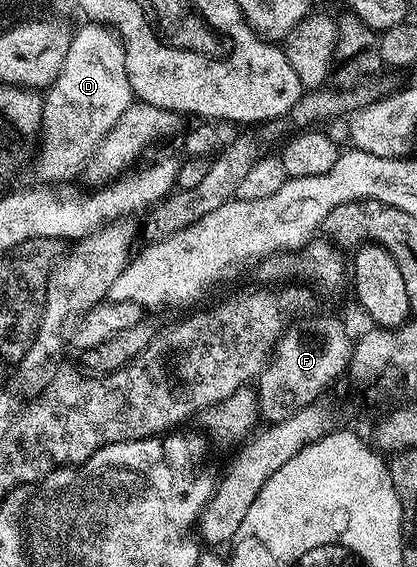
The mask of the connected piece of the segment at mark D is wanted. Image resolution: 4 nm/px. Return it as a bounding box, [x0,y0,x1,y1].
[35,21,133,185]

